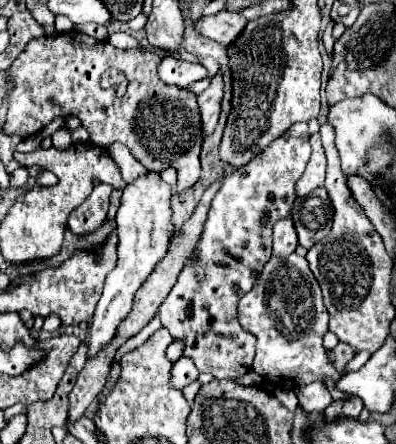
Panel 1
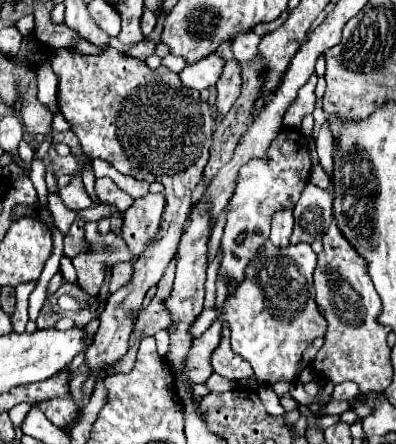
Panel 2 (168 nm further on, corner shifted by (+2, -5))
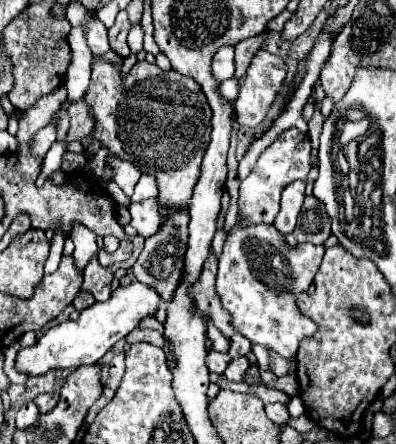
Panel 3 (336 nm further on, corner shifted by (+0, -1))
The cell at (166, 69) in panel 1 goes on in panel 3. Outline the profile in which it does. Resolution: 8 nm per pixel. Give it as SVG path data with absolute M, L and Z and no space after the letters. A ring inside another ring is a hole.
M227 45L223 49L219 49L219 53L215 53L213 57L213 73L219 81L231 79L235 73L235 61L233 61L233 47Z

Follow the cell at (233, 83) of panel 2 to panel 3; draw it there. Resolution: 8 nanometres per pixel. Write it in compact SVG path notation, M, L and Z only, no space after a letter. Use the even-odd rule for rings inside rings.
M263 33L261 35L253 35L249 39L243 39L235 45L235 65L237 65L237 71L235 71L235 79L241 79L243 73L247 71L251 59L255 57L255 53L263 47L265 43L265 37Z

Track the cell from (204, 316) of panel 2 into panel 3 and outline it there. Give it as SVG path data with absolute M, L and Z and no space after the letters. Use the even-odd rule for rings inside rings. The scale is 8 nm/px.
M237 215L235 227L229 231L227 241L223 245L223 253L219 257L219 273L217 273L217 293L221 297L223 307L233 315L233 327L245 335L251 343L265 345L271 351L277 351L285 359L293 359L299 343L315 333L315 323L295 309L295 295L307 291L315 279L315 273L323 261L325 245L305 243L299 247L289 247L283 235L275 229L275 225L243 225L243 217Z

